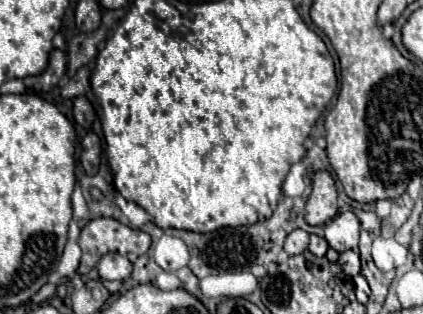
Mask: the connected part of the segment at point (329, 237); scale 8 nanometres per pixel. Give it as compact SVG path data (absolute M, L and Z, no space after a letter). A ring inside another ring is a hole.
M340 212L334 220L324 226L324 240L336 252L356 250L358 248L360 220L354 212Z

